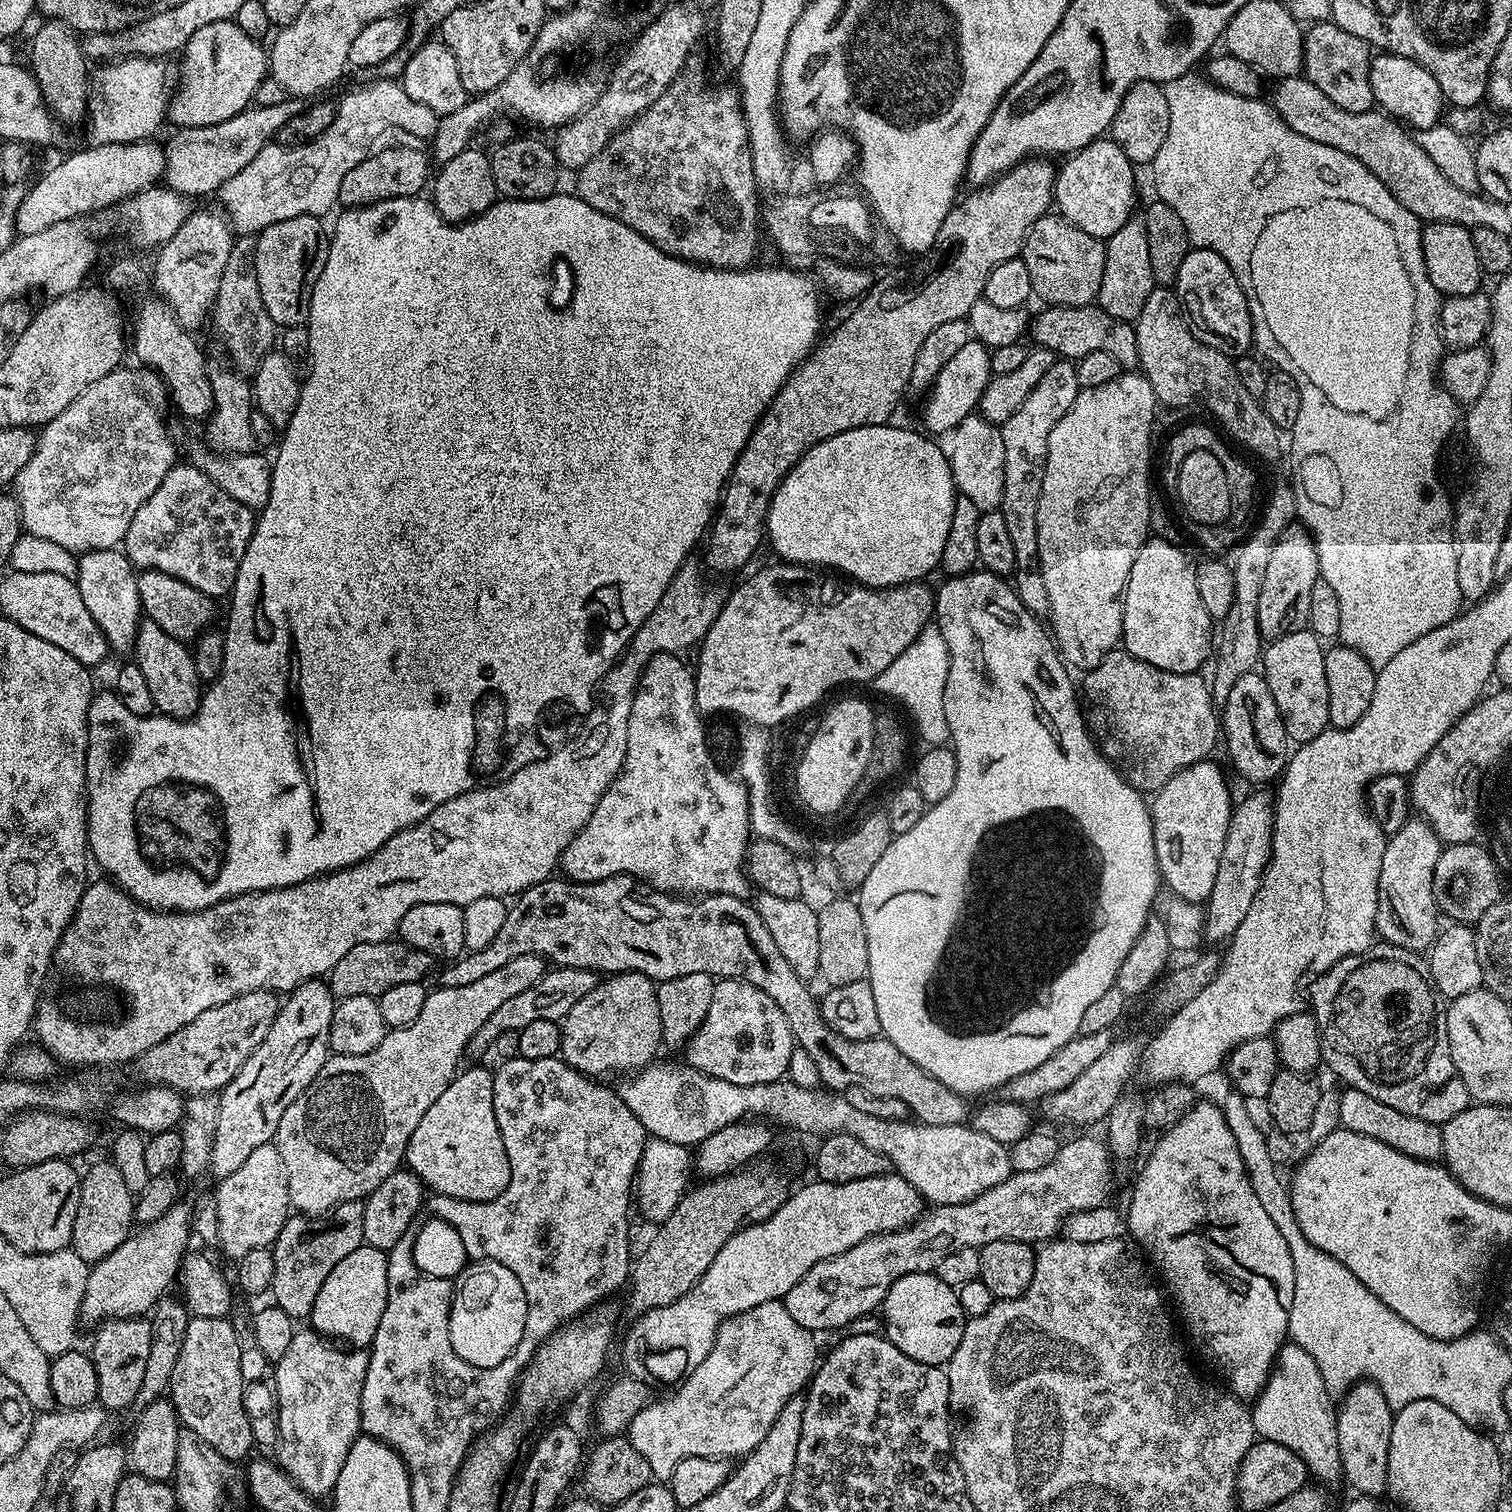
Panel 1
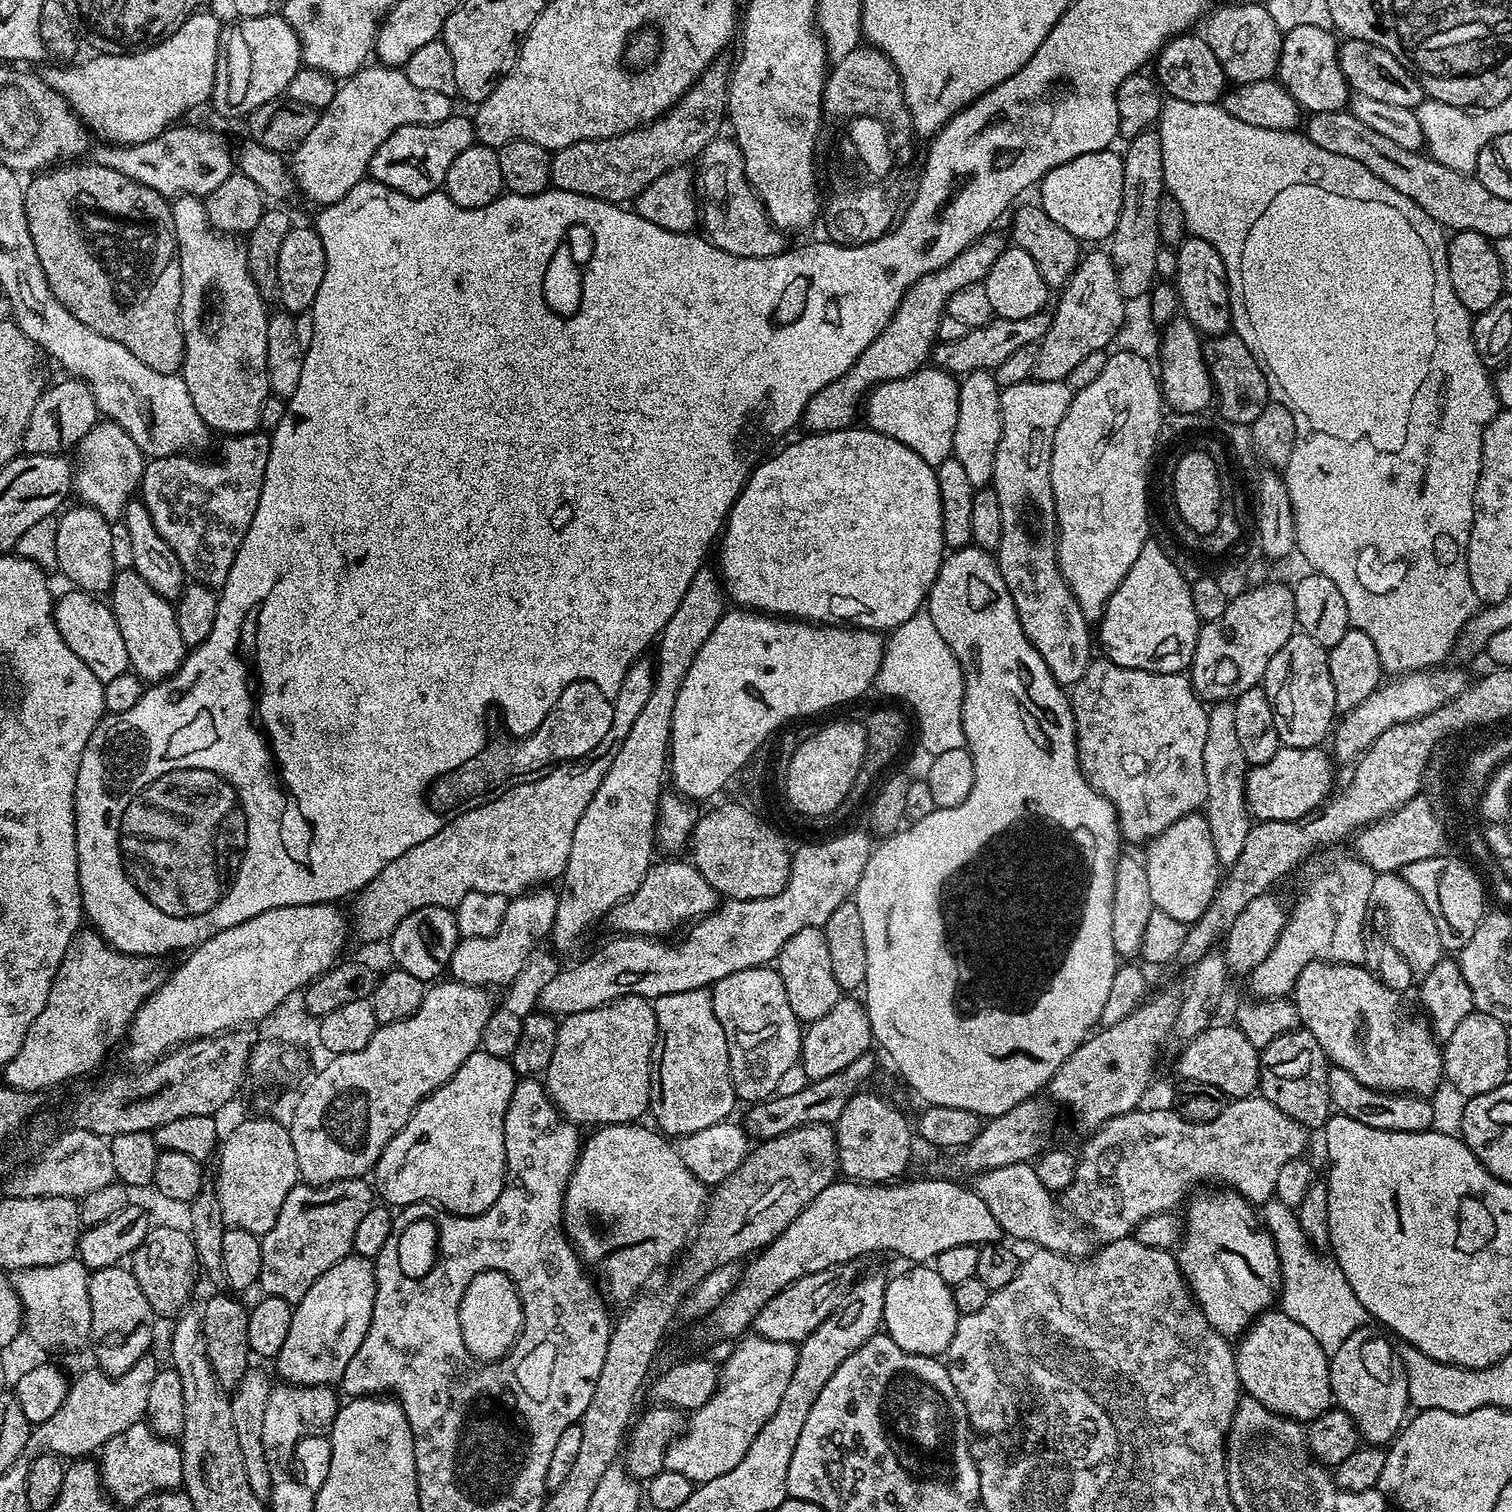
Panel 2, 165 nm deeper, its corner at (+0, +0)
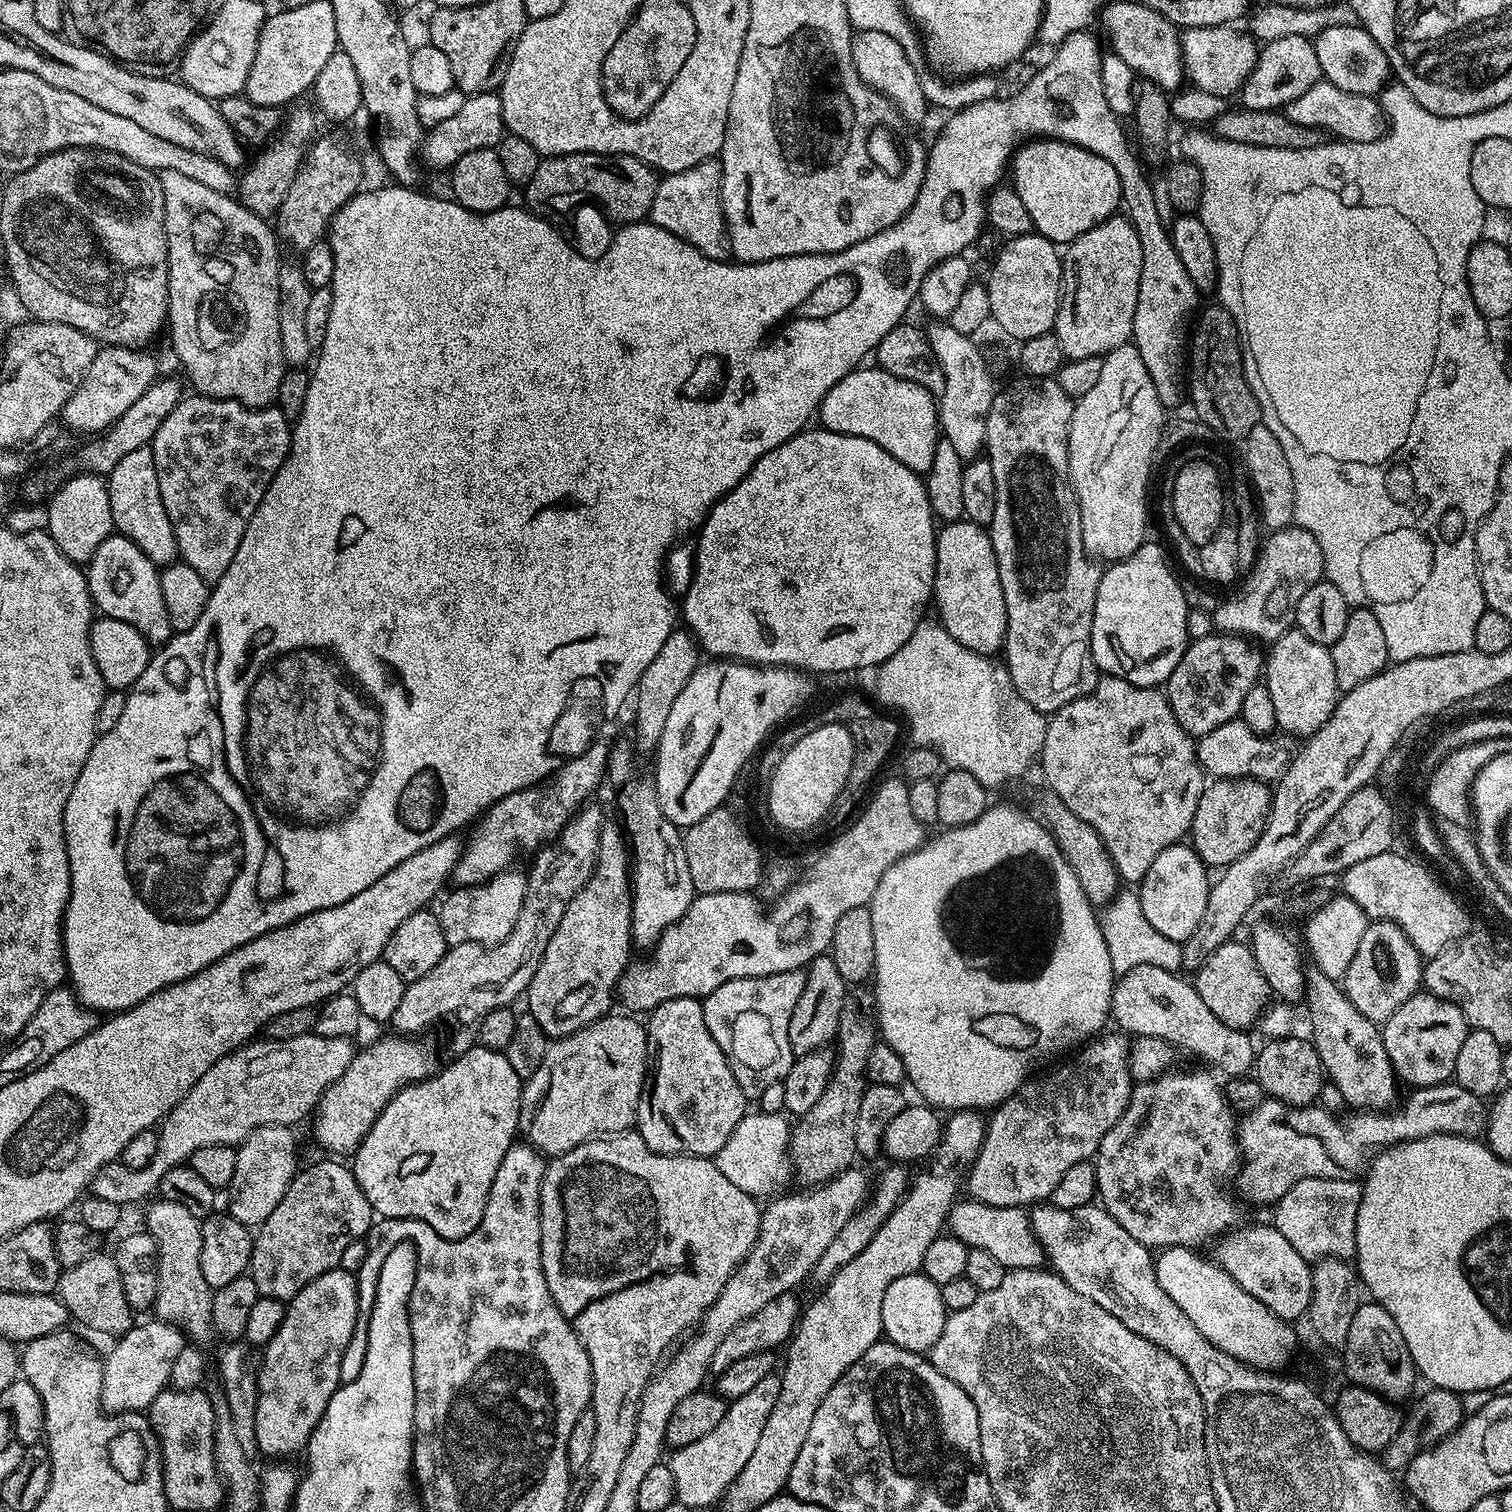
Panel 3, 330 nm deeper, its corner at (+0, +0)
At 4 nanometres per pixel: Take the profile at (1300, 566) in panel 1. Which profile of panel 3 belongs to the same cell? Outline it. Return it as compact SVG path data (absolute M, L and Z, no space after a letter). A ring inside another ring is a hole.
M1207 636L1206 638L1191 641L1164 685L1164 693L1174 710L1174 718L1178 719L1178 724L1182 726L1182 730L1186 730L1189 736L1193 738L1210 734L1210 730L1222 726L1226 720L1233 719L1234 705L1238 700L1236 675L1239 674L1240 668L1252 668L1256 663L1259 665L1262 660L1261 653L1260 656L1256 653L1257 645L1247 639L1224 638L1221 640L1224 640L1221 644L1212 644L1214 642L1213 637ZM1204 684L1208 684L1210 689L1208 696L1204 696Z

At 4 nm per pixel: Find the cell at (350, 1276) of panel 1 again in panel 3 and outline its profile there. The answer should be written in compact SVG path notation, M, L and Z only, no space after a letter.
M340 1267L331 1268L326 1274L314 1278L314 1282L310 1282L305 1288L298 1290L296 1297L287 1301L284 1317L282 1318L282 1326L278 1326L274 1338L270 1338L270 1342L263 1345L264 1361L261 1362L260 1368L258 1367L258 1375L256 1377L256 1413L254 1414L256 1446L261 1453L264 1451L266 1455L272 1456L268 1458L288 1458L284 1456L292 1456L295 1452L303 1453L305 1451L307 1442L312 1437L312 1431L318 1426L318 1422L322 1418L330 1398L341 1385L340 1363L342 1362L342 1350L346 1350L346 1342L350 1342L350 1334L354 1334L356 1316L359 1312L361 1310L356 1305L356 1276Z

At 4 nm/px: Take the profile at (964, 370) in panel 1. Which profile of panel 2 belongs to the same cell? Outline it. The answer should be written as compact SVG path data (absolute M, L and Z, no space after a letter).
M925 366L911 372L905 380L887 380L878 384L867 393L862 404L863 415L864 412L868 415L867 427L902 442L902 446L910 446L922 462L936 468L953 455L960 383L957 377L942 368Z

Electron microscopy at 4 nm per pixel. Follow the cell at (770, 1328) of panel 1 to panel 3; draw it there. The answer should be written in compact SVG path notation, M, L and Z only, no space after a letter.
M779 1375L762 1378L750 1394L742 1394L742 1398L729 1403L722 1422L718 1422L710 1434L671 1453L670 1467L679 1503L696 1510L710 1507L715 1500L716 1503L723 1501L726 1489L742 1474L742 1466L750 1462L750 1454L754 1454L754 1446L758 1446L758 1438L762 1438L762 1426L766 1426L766 1418L770 1418L770 1410L774 1410L774 1402L778 1402L779 1389Z

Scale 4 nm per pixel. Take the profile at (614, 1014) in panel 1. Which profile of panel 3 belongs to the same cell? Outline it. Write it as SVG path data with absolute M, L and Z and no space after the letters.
M609 1014L601 1016L599 1020L594 1021L593 1024L582 1026L574 1034L553 1039L546 1050L546 1058L542 1058L542 1066L538 1066L538 1070L534 1070L534 1074L529 1080L523 1081L522 1091L520 1093L520 1126L518 1132L527 1143L531 1144L537 1152L543 1154L545 1157L561 1156L570 1150L574 1150L574 1146L584 1144L587 1140L599 1138L605 1134L626 1132L635 1125L638 1102L644 1089L644 1077L648 1071L648 1030L641 1021L640 1024L636 1021L639 1019L635 1015L616 1015Z

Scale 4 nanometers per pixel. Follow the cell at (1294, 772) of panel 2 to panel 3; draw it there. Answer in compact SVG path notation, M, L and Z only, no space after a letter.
M1213 779L1203 790L1195 810L1190 843L1206 866L1216 870L1233 864L1262 834L1272 805L1272 792L1262 780Z

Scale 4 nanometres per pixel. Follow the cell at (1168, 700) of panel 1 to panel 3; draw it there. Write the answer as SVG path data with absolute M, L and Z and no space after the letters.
M1120 676L1097 679L1094 690L1048 716L1046 742L1038 757L1047 787L1097 831L1121 881L1139 885L1162 850L1191 833L1195 810L1206 787L1206 773L1196 761L1196 740L1174 718L1159 687L1139 688Z

